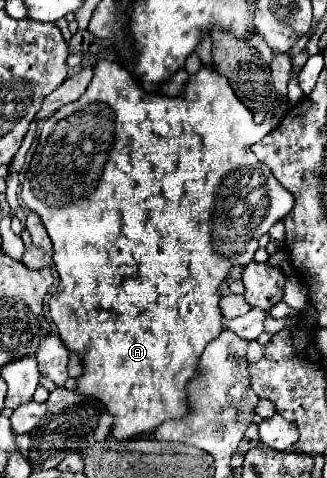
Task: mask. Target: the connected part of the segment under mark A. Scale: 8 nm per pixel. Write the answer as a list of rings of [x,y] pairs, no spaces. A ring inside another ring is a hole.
[[[99,60],[93,64],[93,80],[79,100],[63,106],[53,116],[43,120],[39,144],[21,186],[21,198],[31,212],[39,214],[53,242],[53,262],[61,282],[51,294],[49,312],[65,346],[77,352],[83,360],[83,374],[79,378],[77,392],[91,394],[107,406],[107,410],[115,416],[115,424],[111,428],[115,438],[137,438],[139,434],[151,434],[161,422],[181,418],[187,412],[185,384],[193,376],[197,360],[209,340],[223,332],[217,286],[221,280],[225,280],[231,266],[249,264],[253,260],[253,252],[257,250],[259,238],[291,212],[295,202],[291,192],[285,190],[269,168],[265,168],[251,152],[251,146],[275,130],[277,124],[279,122],[275,116],[263,120],[263,124],[255,124],[251,110],[245,108],[235,96],[233,88],[229,88],[229,80],[209,64],[201,64],[199,72],[189,78],[183,92],[171,98],[157,92],[145,92],[123,64],[109,60]]]

